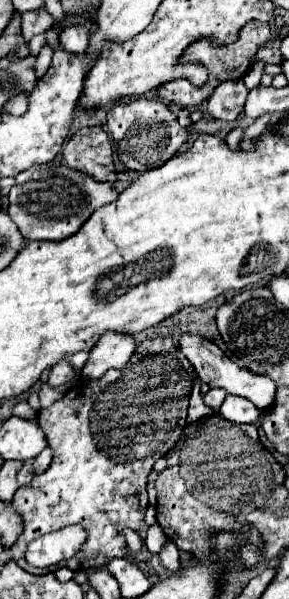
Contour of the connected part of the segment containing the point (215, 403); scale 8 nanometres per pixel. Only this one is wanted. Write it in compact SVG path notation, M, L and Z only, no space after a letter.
M211 388L211 390L203 396L203 400L205 400L205 404L207 404L209 408L217 410L217 408L223 404L225 396L227 396L227 392L225 392L225 390L221 390L221 388Z

